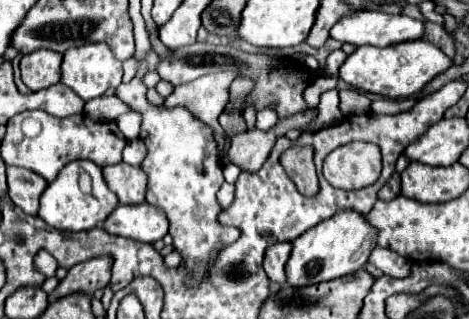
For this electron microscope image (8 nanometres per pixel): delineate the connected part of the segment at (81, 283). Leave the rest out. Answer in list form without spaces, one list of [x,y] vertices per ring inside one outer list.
[[[96,257],[86,263],[74,265],[68,275],[58,283],[58,287],[48,295],[48,303],[62,299],[72,293],[94,295],[94,291],[104,289],[110,281],[110,257]]]

